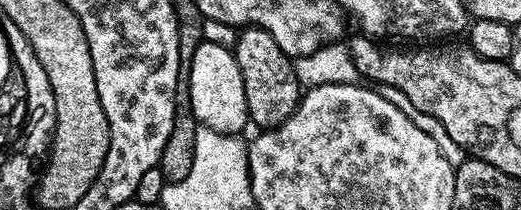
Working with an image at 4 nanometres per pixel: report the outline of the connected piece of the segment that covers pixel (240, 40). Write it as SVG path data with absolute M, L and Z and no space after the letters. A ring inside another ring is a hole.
M248 26L243 29L236 37L236 61L242 70L242 78L244 79L244 89L246 90L246 106L248 107L248 118L253 125L257 124L257 129L267 130L276 128L282 122L286 122L290 118L290 114L294 114L294 110L300 105L300 97L302 95L302 85L296 77L296 65L293 57L287 56L280 49L278 42L269 34L263 26Z

